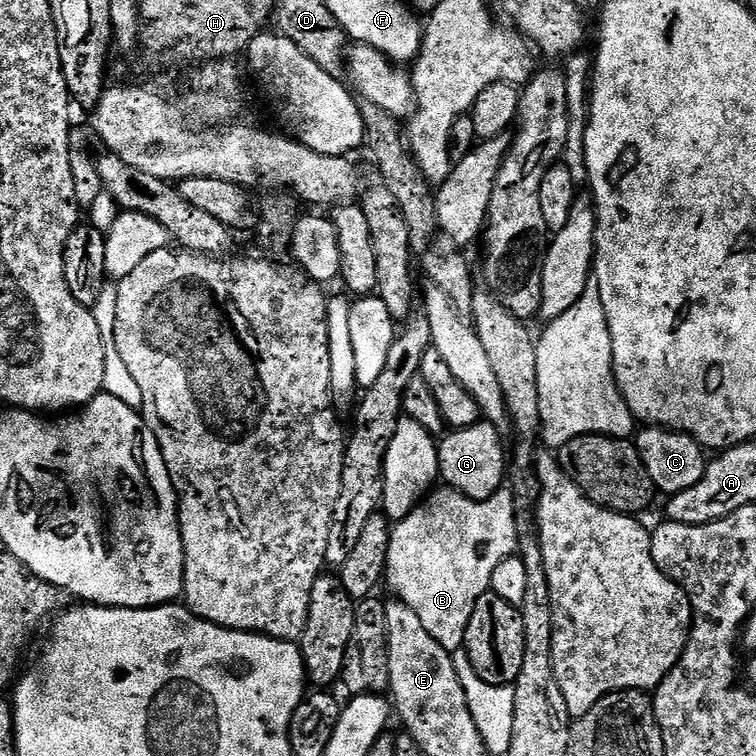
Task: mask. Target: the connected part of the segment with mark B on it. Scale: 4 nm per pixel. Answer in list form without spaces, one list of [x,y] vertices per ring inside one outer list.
[[[440,486],[429,491],[416,509],[393,527],[386,584],[392,587],[395,599],[418,614],[438,645],[452,653],[464,647],[474,606],[490,591],[498,562],[517,548],[516,498],[511,487],[501,487],[485,500],[472,500],[453,488]]]

